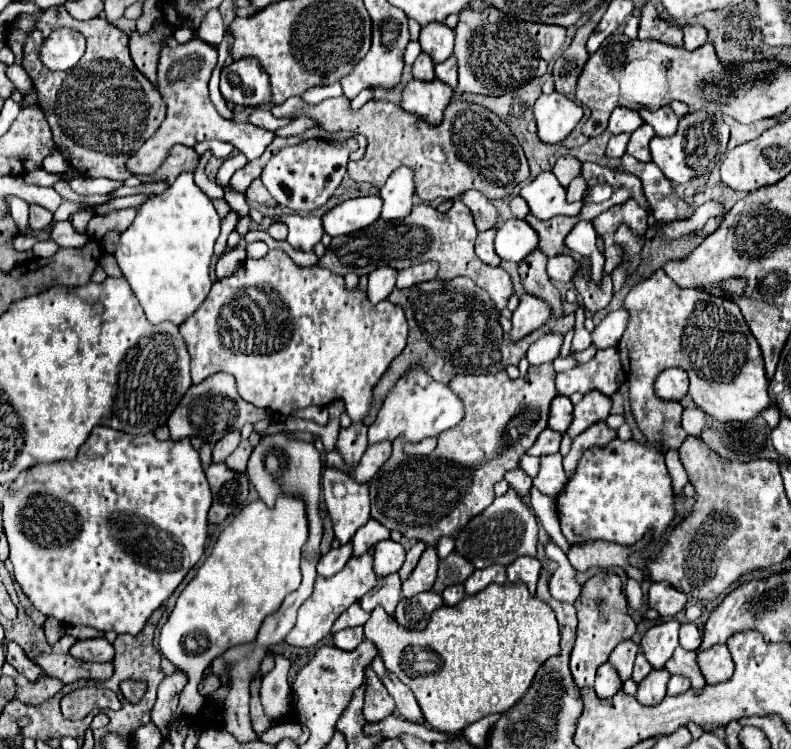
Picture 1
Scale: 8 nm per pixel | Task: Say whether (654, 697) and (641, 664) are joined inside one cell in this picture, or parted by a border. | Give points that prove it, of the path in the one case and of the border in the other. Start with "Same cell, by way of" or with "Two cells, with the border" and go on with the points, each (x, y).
Two cells, with the border (638, 685), (649, 675), (649, 672), (651, 672), (651, 670), (654, 669)

